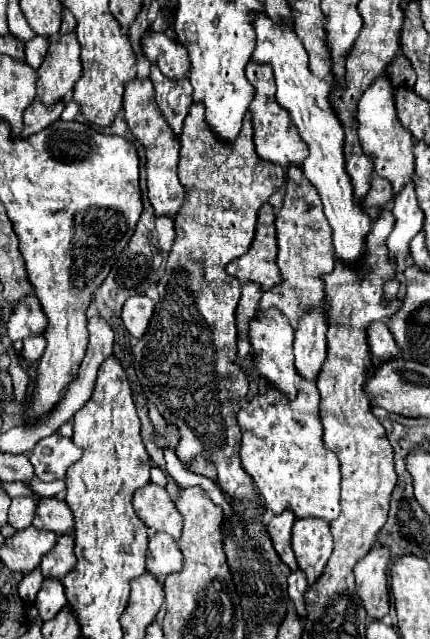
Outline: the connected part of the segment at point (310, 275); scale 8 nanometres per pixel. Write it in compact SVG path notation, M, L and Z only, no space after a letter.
M290 166L288 170L284 206L276 214L276 232L278 232L278 268L282 274L282 282L276 288L272 288L270 294L262 292L260 310L276 308L296 328L298 320L304 314L320 308L320 304L324 302L324 284L320 282L320 274L332 272L334 268L332 230L322 212L320 196L316 188L312 188L300 166Z

